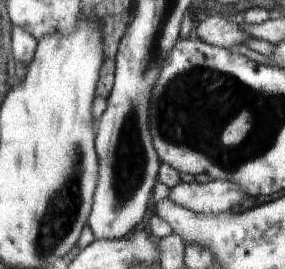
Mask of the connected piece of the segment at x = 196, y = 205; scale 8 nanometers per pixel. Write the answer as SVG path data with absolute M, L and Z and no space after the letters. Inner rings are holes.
M214 180L197 184L179 183L171 188L167 198L171 202L197 214L219 214L235 210L247 197L245 191L239 190L239 184L231 180Z

